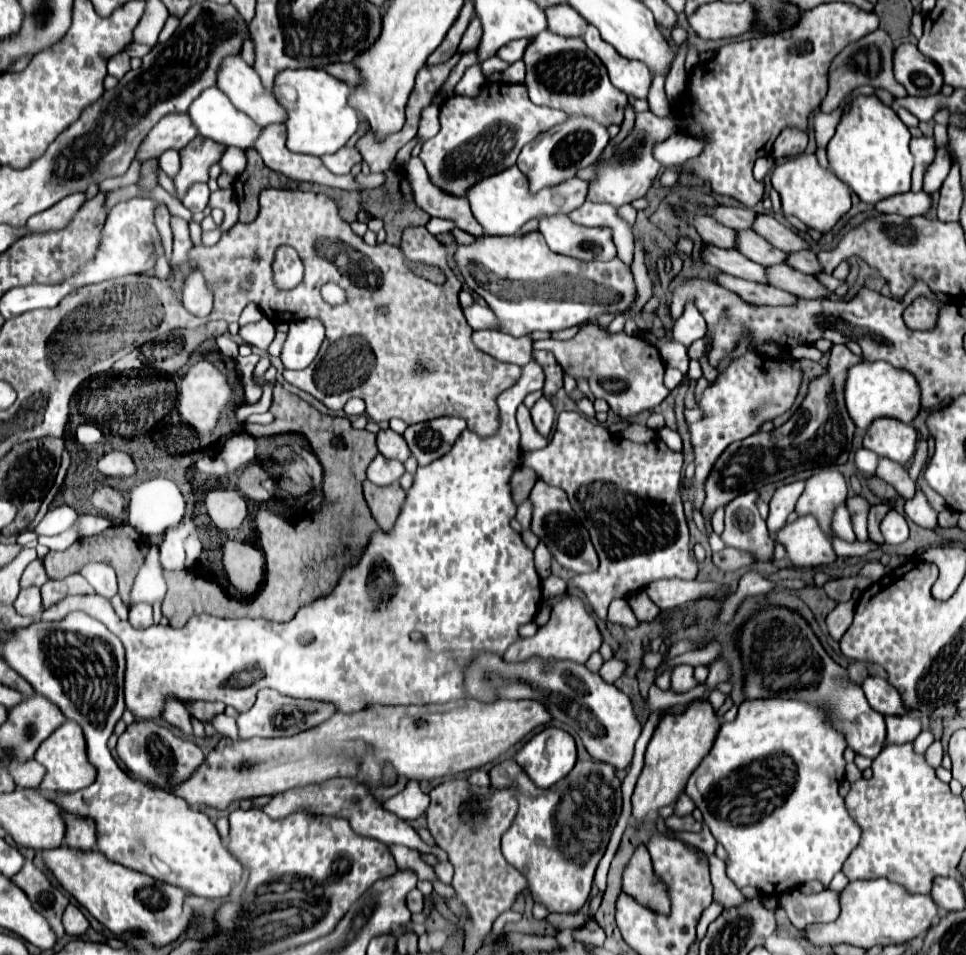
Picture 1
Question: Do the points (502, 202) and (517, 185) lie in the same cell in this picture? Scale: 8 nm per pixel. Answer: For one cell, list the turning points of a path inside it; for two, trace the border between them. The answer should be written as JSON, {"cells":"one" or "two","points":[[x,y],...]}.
{"cells":"one","points":[[506,191]]}

